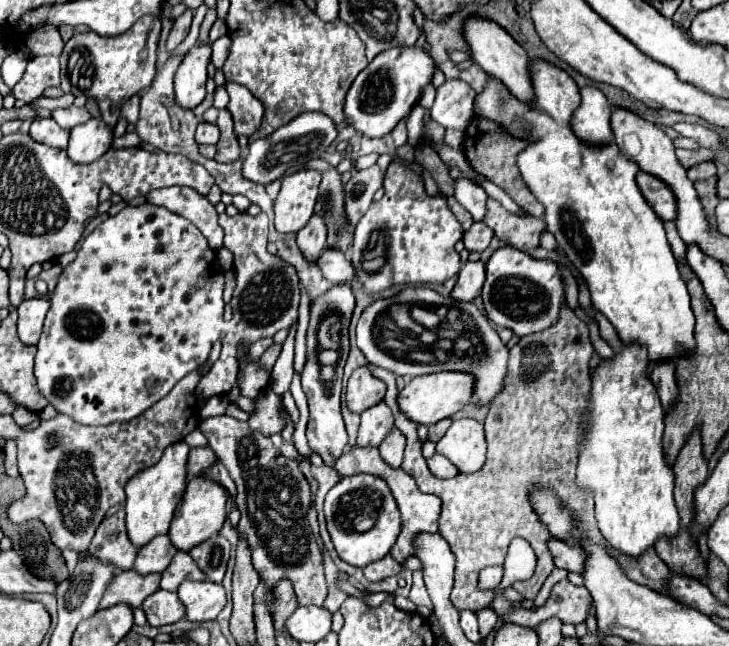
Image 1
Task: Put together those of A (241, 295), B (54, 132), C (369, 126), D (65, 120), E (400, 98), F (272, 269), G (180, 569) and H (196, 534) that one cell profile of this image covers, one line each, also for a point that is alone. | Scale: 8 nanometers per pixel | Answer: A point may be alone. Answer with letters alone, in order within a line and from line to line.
A F
B
C E
D
G
H

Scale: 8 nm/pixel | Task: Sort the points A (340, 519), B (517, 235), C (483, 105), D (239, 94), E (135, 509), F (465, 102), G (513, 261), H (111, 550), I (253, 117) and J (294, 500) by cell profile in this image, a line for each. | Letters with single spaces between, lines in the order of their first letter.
A
B
C
D I
E
F
G
H
J

